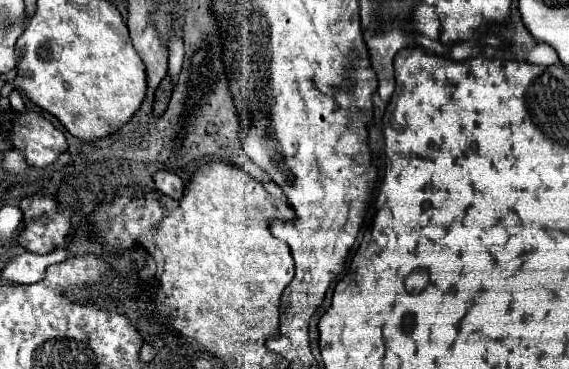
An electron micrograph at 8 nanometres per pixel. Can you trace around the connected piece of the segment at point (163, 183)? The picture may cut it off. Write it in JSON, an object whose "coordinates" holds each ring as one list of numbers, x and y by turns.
{"coordinates":[[156,171,154,173,154,183,156,183,156,189,162,191,164,195,172,197,172,199,180,199,182,197,182,179,170,171]]}

